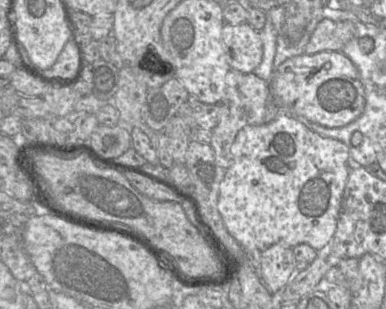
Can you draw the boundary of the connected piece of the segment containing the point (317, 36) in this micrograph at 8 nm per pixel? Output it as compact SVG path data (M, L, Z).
M322 19L312 32L305 46L307 55L323 51L340 51L354 37L355 28L350 21L335 22Z

